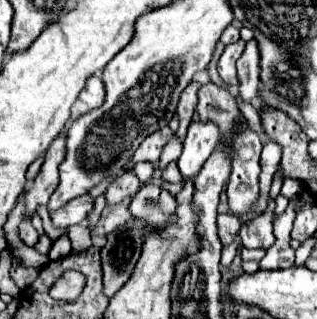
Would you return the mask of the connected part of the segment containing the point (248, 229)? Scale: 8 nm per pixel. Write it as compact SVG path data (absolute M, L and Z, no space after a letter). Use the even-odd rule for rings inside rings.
M270 196L264 216L254 218L246 226L240 228L240 240L248 248L270 248L274 244L274 230L272 230L272 219L275 208L275 200Z

